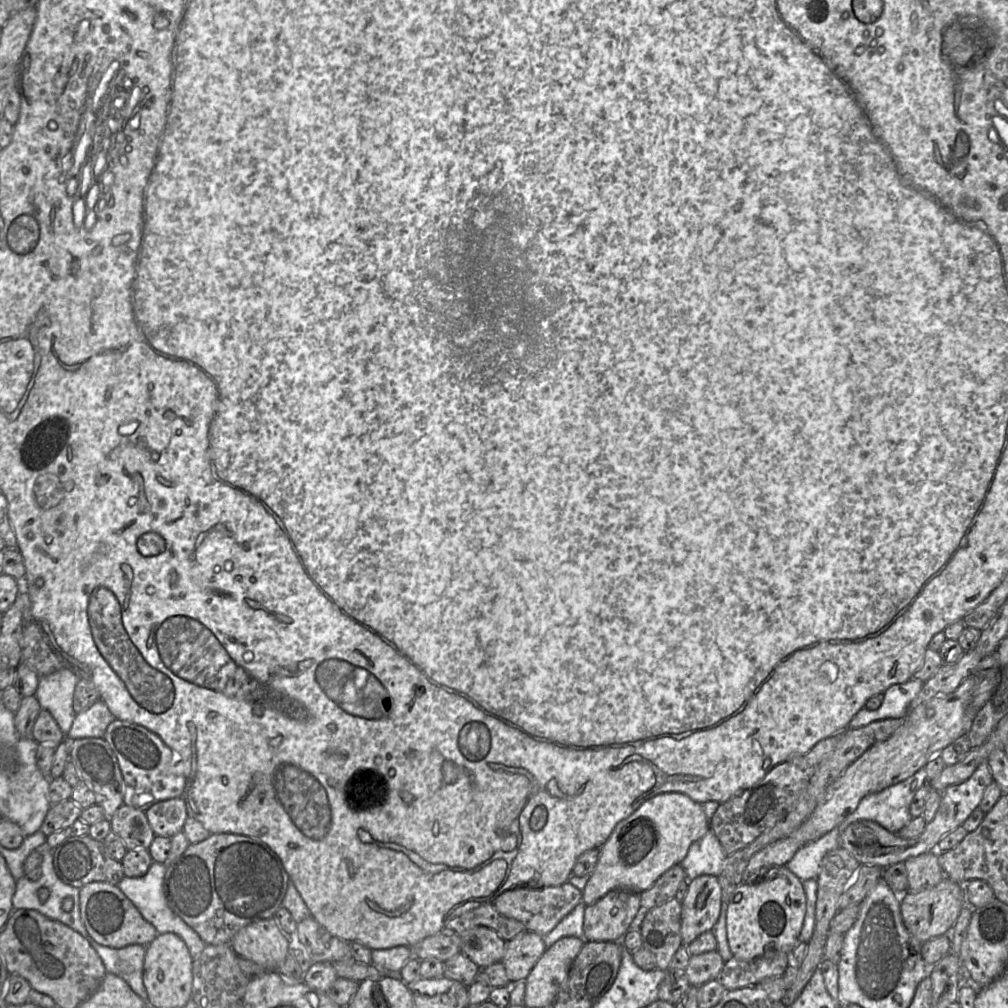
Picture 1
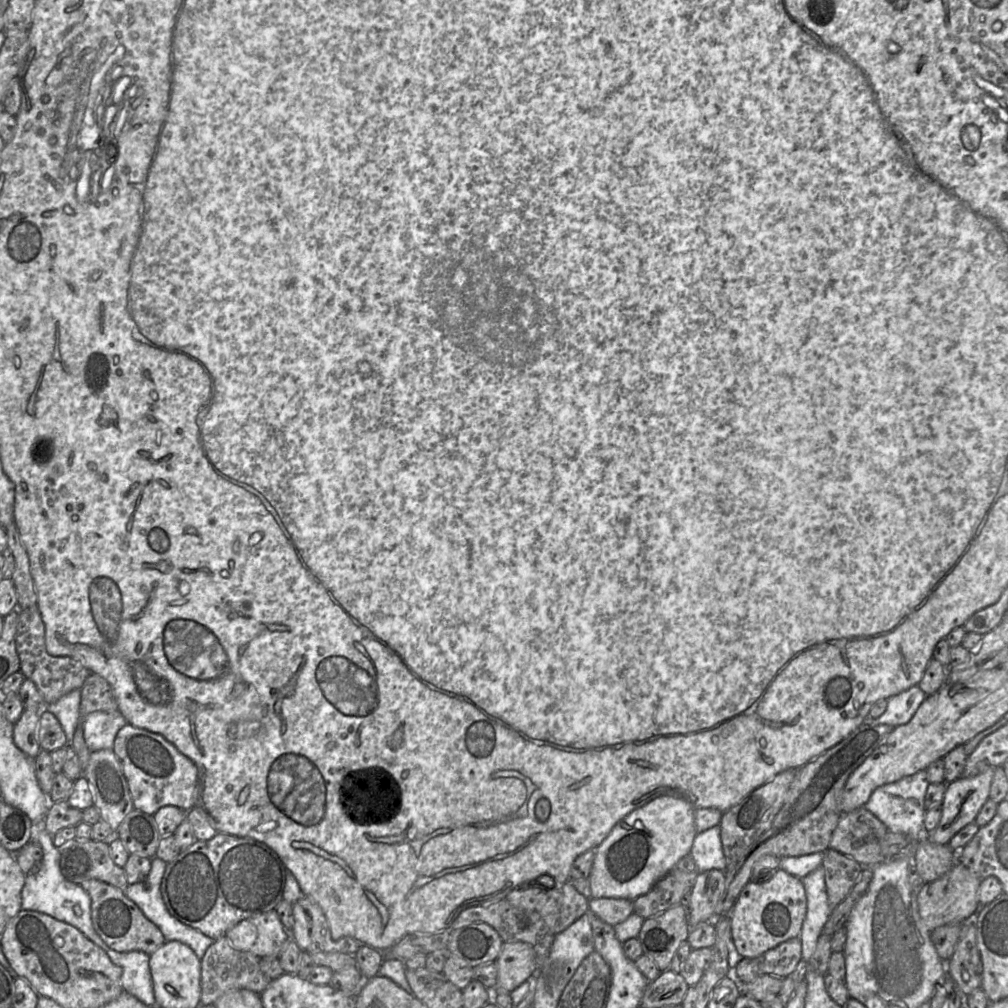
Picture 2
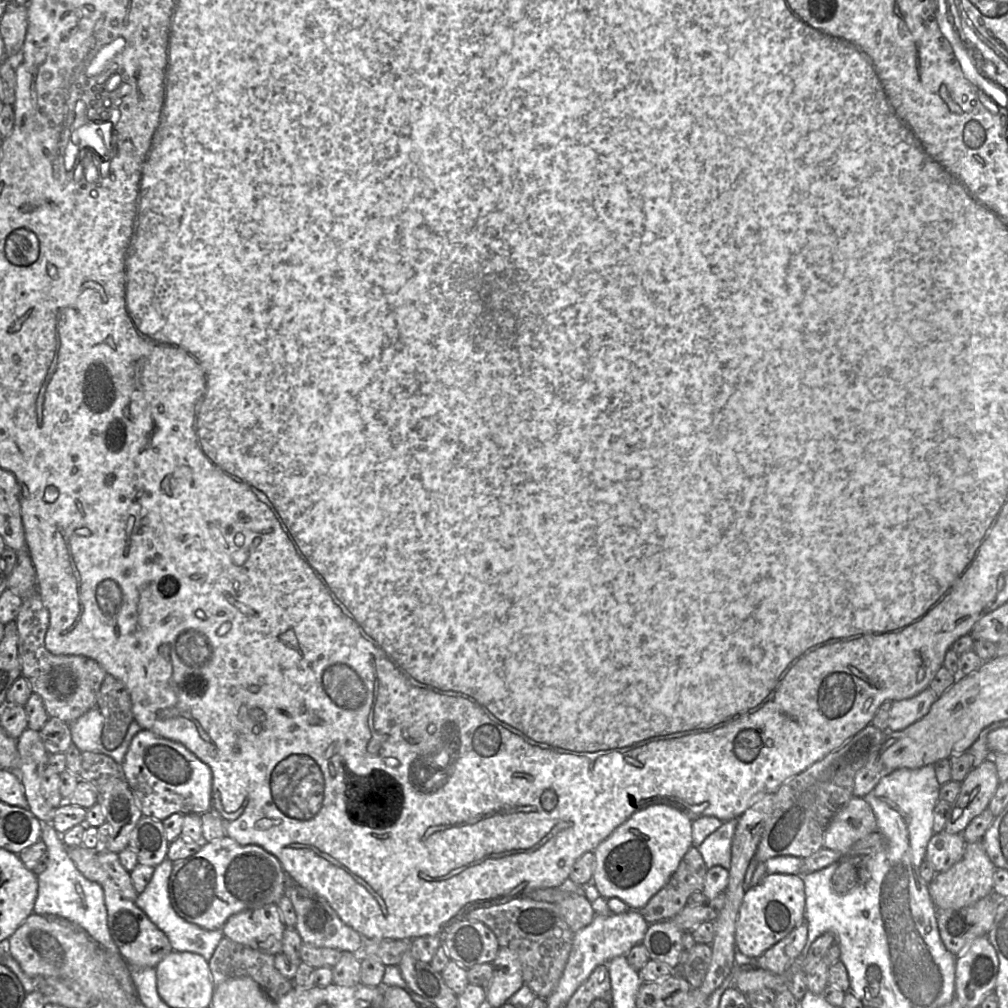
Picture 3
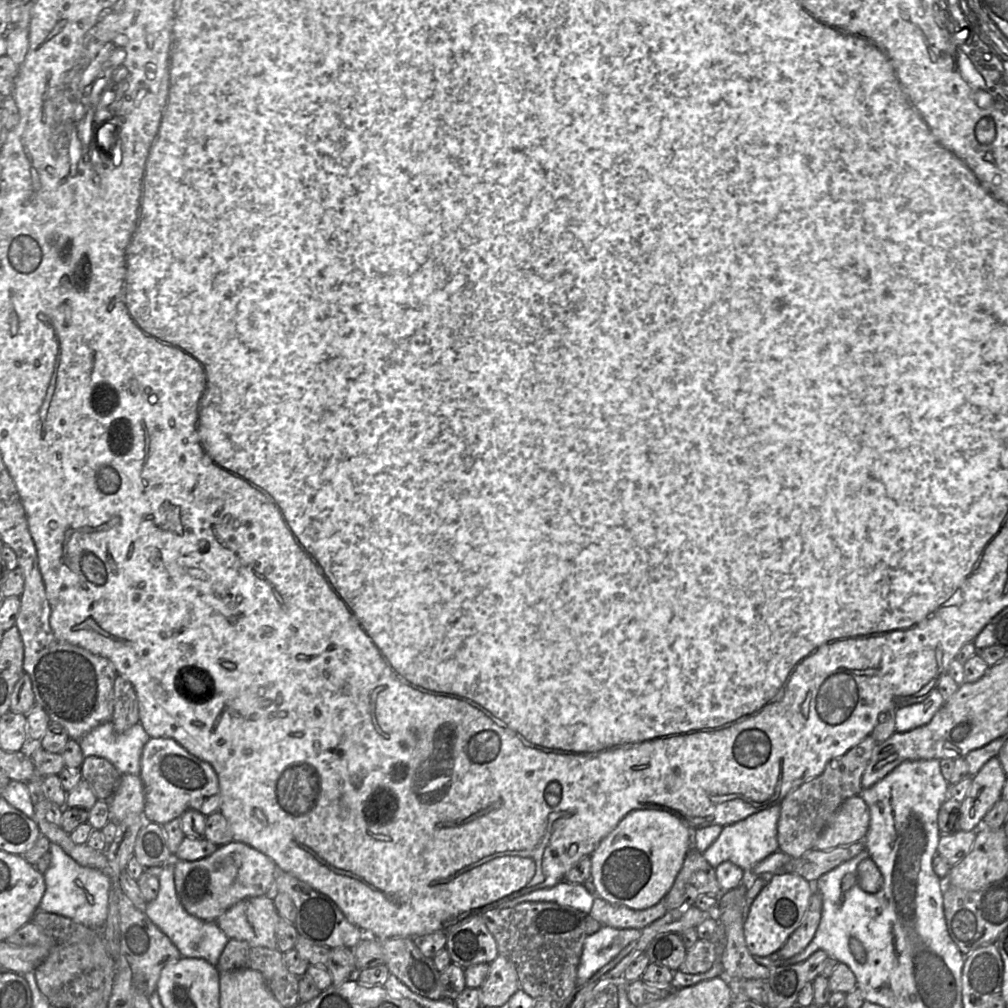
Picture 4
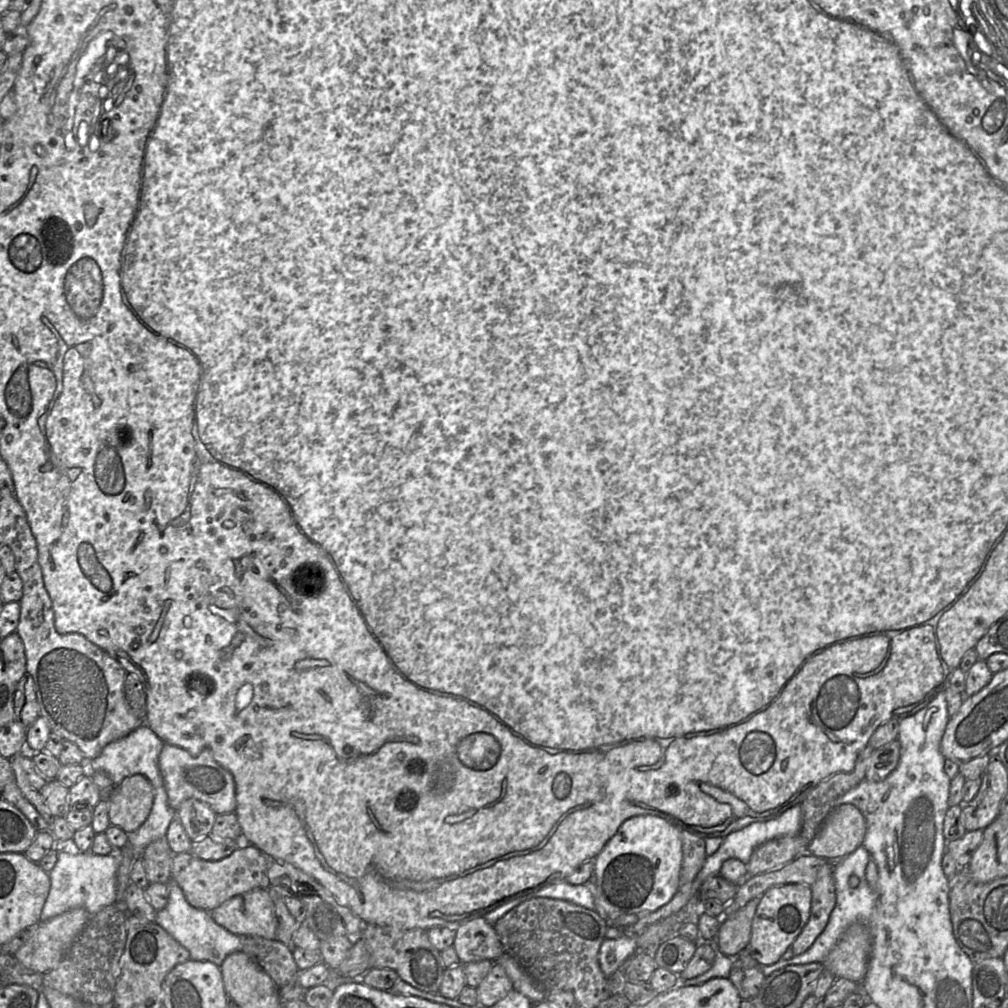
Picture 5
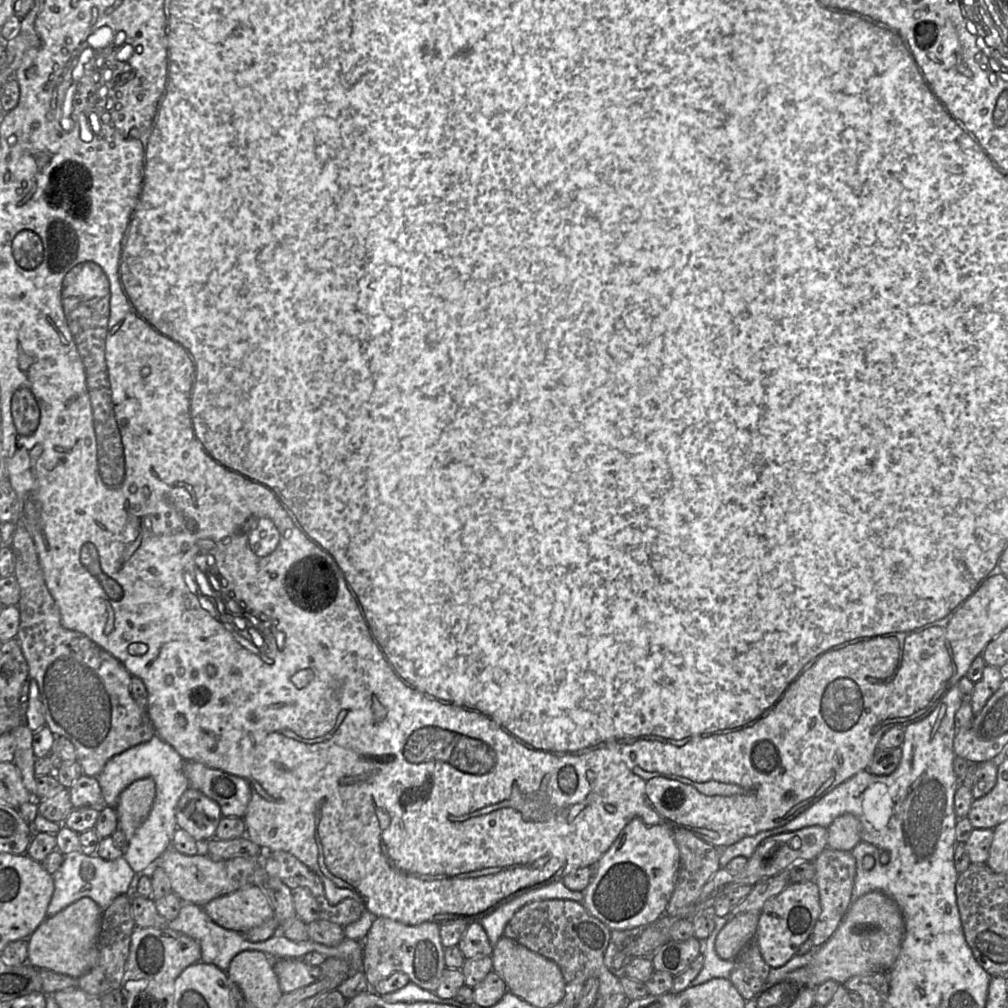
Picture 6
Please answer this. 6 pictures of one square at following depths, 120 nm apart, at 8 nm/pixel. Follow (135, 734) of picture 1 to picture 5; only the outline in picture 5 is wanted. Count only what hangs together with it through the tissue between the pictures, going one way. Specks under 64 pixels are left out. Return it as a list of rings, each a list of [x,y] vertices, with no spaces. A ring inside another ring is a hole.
[[[164,743],[158,759],[159,769],[167,792],[169,806],[177,811],[187,799],[205,802],[216,814],[235,812],[236,792],[233,775],[213,758],[209,750],[192,755],[185,749]]]

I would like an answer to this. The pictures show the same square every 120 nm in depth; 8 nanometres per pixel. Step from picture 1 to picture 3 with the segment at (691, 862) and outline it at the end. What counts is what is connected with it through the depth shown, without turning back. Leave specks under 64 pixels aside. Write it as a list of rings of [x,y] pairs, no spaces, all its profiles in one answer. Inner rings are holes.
[[[737,819],[724,821],[697,848],[708,869],[714,866],[721,866],[729,870],[731,864],[732,838],[736,824]]]

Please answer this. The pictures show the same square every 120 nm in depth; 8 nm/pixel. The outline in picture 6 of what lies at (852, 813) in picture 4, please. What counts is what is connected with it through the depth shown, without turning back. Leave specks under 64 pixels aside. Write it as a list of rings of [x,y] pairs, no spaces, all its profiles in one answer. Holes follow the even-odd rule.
[[[842,814],[827,827],[827,848],[851,851],[860,841],[861,822],[853,814]]]

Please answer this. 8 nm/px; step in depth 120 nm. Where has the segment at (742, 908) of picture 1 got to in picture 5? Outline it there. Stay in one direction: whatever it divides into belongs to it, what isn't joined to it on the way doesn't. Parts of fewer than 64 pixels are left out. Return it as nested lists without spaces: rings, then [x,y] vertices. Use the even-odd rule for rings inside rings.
[[[804,883],[784,884],[768,889],[756,909],[748,950],[760,965],[776,963],[793,944],[809,920],[811,886]]]

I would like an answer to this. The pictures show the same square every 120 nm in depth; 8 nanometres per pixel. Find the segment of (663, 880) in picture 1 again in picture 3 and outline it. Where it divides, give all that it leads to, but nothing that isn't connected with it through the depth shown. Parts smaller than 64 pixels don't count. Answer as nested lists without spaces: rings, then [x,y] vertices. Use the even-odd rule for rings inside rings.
[[[692,846],[668,883],[637,911],[648,924],[672,919],[686,906],[692,893],[702,891],[707,871],[699,850]]]

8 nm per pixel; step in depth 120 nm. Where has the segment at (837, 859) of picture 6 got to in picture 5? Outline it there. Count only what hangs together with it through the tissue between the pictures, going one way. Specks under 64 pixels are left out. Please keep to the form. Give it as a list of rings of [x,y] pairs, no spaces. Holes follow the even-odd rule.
[[[827,863],[820,869],[817,880],[811,885],[809,920],[782,959],[790,959],[806,952],[827,926],[836,905],[833,872],[834,863]]]

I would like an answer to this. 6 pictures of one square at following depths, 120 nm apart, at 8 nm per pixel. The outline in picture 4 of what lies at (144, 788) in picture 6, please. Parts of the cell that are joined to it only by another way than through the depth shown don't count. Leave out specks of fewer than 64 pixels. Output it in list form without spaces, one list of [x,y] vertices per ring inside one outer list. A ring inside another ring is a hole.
[[[123,774],[109,799],[109,819],[120,823],[127,817],[143,815],[144,785],[139,775]]]

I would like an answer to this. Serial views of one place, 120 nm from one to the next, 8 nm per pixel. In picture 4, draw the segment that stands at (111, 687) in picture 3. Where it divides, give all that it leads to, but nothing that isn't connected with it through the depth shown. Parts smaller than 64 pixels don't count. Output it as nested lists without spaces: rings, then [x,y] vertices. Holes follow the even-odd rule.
[[[117,675],[113,686],[111,722],[117,733],[123,733],[139,722],[136,691],[130,681],[120,675]]]

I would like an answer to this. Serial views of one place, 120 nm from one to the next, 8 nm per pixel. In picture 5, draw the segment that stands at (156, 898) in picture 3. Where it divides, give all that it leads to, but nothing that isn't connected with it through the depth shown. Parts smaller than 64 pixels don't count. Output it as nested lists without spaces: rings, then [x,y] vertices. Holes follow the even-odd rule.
[[[171,879],[168,883],[168,887],[169,887],[169,900],[168,903],[166,905],[166,907],[160,911],[157,911],[156,914],[156,919],[155,922],[156,924],[160,925],[164,930],[166,930],[176,941],[178,941],[182,946],[184,946],[189,952],[190,952],[190,958],[194,961],[210,961],[212,963],[214,963],[217,966],[221,966],[222,963],[224,962],[224,960],[232,953],[240,951],[241,949],[241,945],[242,945],[242,939],[245,937],[258,937],[258,936],[240,936],[240,935],[236,935],[233,934],[231,932],[229,932],[228,930],[226,930],[224,927],[220,926],[219,924],[217,924],[214,919],[211,917],[210,913],[206,910],[203,909],[199,909],[199,908],[195,908],[192,905],[189,904],[189,902],[187,901],[187,899],[184,896],[184,893],[182,891],[182,889],[180,888],[180,886],[178,885],[178,883],[176,881],[174,881],[173,879]]]

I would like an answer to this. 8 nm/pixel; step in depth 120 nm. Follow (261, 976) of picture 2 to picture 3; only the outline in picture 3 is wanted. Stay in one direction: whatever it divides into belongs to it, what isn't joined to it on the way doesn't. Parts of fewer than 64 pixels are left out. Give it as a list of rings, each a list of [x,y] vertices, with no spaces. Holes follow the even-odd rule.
[[[223,937],[216,947],[209,968],[211,970],[214,986],[233,978],[248,976],[255,980],[273,1001],[278,1001],[282,996],[295,987],[293,980],[285,978],[275,967],[275,955],[266,954],[245,945],[236,943]]]

